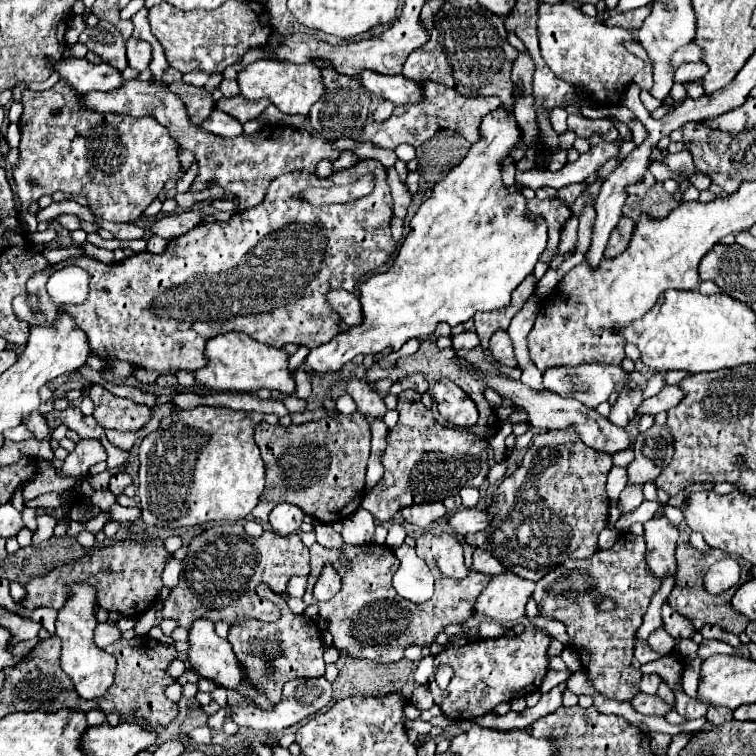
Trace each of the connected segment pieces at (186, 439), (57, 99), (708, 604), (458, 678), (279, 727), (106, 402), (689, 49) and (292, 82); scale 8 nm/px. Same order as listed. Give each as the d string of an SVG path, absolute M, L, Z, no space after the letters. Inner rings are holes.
M196 407L192 411L176 411L160 419L154 433L146 435L138 447L138 499L142 521L148 527L178 529L206 521L238 521L244 519L258 503L264 491L266 467L260 449L254 441L254 427L264 419L264 413L234 411L228 407Z
M62 81L46 91L26 91L22 105L20 161L14 167L20 215L42 195L66 191L86 197L90 211L104 221L132 223L156 199L166 181L178 175L178 141L152 115L136 119L86 113L78 105L78 93Z
M680 543L680 545L676 547L676 561L678 561L676 585L674 585L674 589L672 589L670 597L668 597L668 603L670 603L678 613L682 613L682 615L686 615L688 619L692 619L696 631L698 631L702 625L710 623L710 625L722 627L724 631L730 631L730 633L740 635L740 633L746 629L748 621L746 621L746 617L742 617L742 615L734 613L734 609L730 609L730 599L732 599L736 587L732 587L732 589L724 591L724 593L718 593L718 595L710 595L710 593L704 589L706 571L710 569L710 565L712 565L714 561L718 561L718 559L722 559L722 557L730 557L730 555L722 553L720 549L710 549L710 551L704 553L704 551L694 549L690 543Z
M528 627L524 633L516 635L514 639L510 639L510 637L476 639L476 641L468 641L466 645L462 645L458 649L444 649L442 653L438 653L434 657L434 667L438 669L442 665L450 665L454 669L454 677L446 689L440 689L436 685L436 681L430 681L430 693L434 697L434 703L442 709L442 713L448 719L462 721L462 719L476 719L476 717L482 717L482 715L494 711L494 707L502 701L526 697L526 695L538 691L542 679L548 673L548 645L550 645L550 637L544 631Z
M292 679L284 685L282 691L282 701L278 705L274 705L270 711L258 711L258 707L234 707L234 715L232 719L240 725L240 727L250 727L250 729L258 729L258 731L266 731L266 733L278 733L284 731L286 727L306 719L308 715L320 711L322 707L326 707L332 701L332 685L324 679Z
M92 385L90 391L88 391L88 397L94 403L92 417L104 429L136 431L142 425L146 425L146 421L148 421L150 411L148 411L146 405L138 405L130 399L120 399L100 385Z
M690 41L690 45L684 45L680 49L676 49L670 57L670 65L674 69L678 69L682 63L696 63L696 61L702 61L702 47L696 43L696 41Z
M260 59L248 67L244 67L238 73L238 85L240 85L240 93L246 99L270 99L280 111L284 113L298 113L298 115L308 115L310 107L318 101L318 97L324 93L324 85L322 85L322 77L320 77L320 69L316 65L312 65L310 61L304 65L296 65L296 63L286 63L286 61L270 61L270 59Z

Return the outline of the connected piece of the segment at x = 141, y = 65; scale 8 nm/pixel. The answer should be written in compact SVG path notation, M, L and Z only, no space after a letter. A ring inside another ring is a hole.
M128 39L126 47L128 47L128 65L136 71L144 71L152 57L150 45L144 41L138 41L138 39Z

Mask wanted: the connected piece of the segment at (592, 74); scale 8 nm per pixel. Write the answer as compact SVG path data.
M566 1L556 5L540 3L538 13L540 51L554 75L574 87L584 87L590 99L600 105L618 105L624 91L632 85L636 71L646 65L624 45L626 41L634 41L634 33L624 27L608 27Z

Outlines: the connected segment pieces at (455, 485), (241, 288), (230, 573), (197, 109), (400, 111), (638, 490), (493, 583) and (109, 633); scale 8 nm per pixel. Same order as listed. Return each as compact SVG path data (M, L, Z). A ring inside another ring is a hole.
M402 391L396 409L400 421L386 437L388 445L382 457L384 477L364 495L364 509L376 519L388 521L406 505L444 501L450 495L458 495L462 487L480 487L484 483L488 475L486 441L466 429L436 423L432 411L422 405L420 393L416 391Z
M364 159L358 161L354 167L332 173L326 179L320 179L318 175L306 171L284 173L270 183L266 197L260 205L236 213L230 221L204 221L188 233L172 239L166 251L160 255L144 251L110 265L82 255L60 261L56 265L48 265L44 271L34 273L26 285L28 293L36 293L40 297L40 313L36 315L34 311L30 311L26 295L18 295L14 299L14 311L16 317L20 321L26 321L30 327L54 325L54 321L58 321L60 311L46 293L46 281L58 269L66 265L78 265L90 273L90 293L82 305L66 305L64 313L68 313L76 321L76 327L86 333L90 353L100 359L120 359L128 361L134 367L156 373L182 369L198 371L206 361L204 343L210 337L228 331L242 331L252 339L276 349L286 343L296 343L314 349L330 341L340 331L336 325L340 317L330 309L326 293L330 289L340 287L346 291L354 291L356 283L364 275L378 271L392 259L396 251L396 241L390 233L390 219L392 195L386 183L386 169L380 161ZM366 173L374 177L372 193L350 203L312 205L300 197L300 193L308 187L350 185Z
M218 523L188 543L186 559L182 561L180 583L170 591L162 607L162 617L176 619L180 627L190 629L194 619L206 617L210 621L226 621L228 625L242 619L274 621L280 617L280 609L262 601L256 595L256 587L266 583L274 593L282 593L292 575L308 575L308 547L300 535L278 535L264 531L260 537L250 537L242 523Z
M184 81L170 83L168 89L184 101L184 107L188 113L210 113L214 109L212 95L206 93L204 89L194 89L192 85L186 85Z
M420 81L418 83L422 89L422 101L412 103L412 105L400 105L394 109L394 113L386 121L372 121L366 123L366 129L358 137L358 141L370 141L378 147L386 149L396 149L400 143L410 143L414 147L420 147L426 139L434 137L438 129L452 129L460 135L466 137L466 141L474 143L478 141L478 125L482 117L502 105L498 97L464 97L456 89L446 87L436 81Z
M626 485L626 489L620 493L618 509L620 509L622 513L630 513L630 511L634 511L642 501L644 501L642 485Z
M506 571L490 579L486 589L478 595L474 609L496 623L518 621L524 617L524 605L532 593L532 581L522 581L522 577L514 577L514 573Z
M98 623L98 627L96 627L96 635L94 635L94 641L96 641L96 645L98 647L108 647L108 645L112 645L116 639L120 639L120 631L118 631L118 627L116 625L110 625L110 623Z

